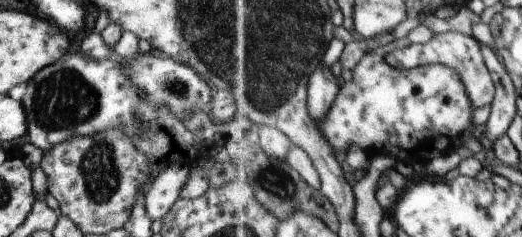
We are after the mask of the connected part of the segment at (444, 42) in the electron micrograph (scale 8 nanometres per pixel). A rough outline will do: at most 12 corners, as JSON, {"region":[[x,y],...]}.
{"region":[[460,32],[434,34],[388,55],[397,69],[443,63],[465,77],[477,109],[497,85],[483,47]]}

